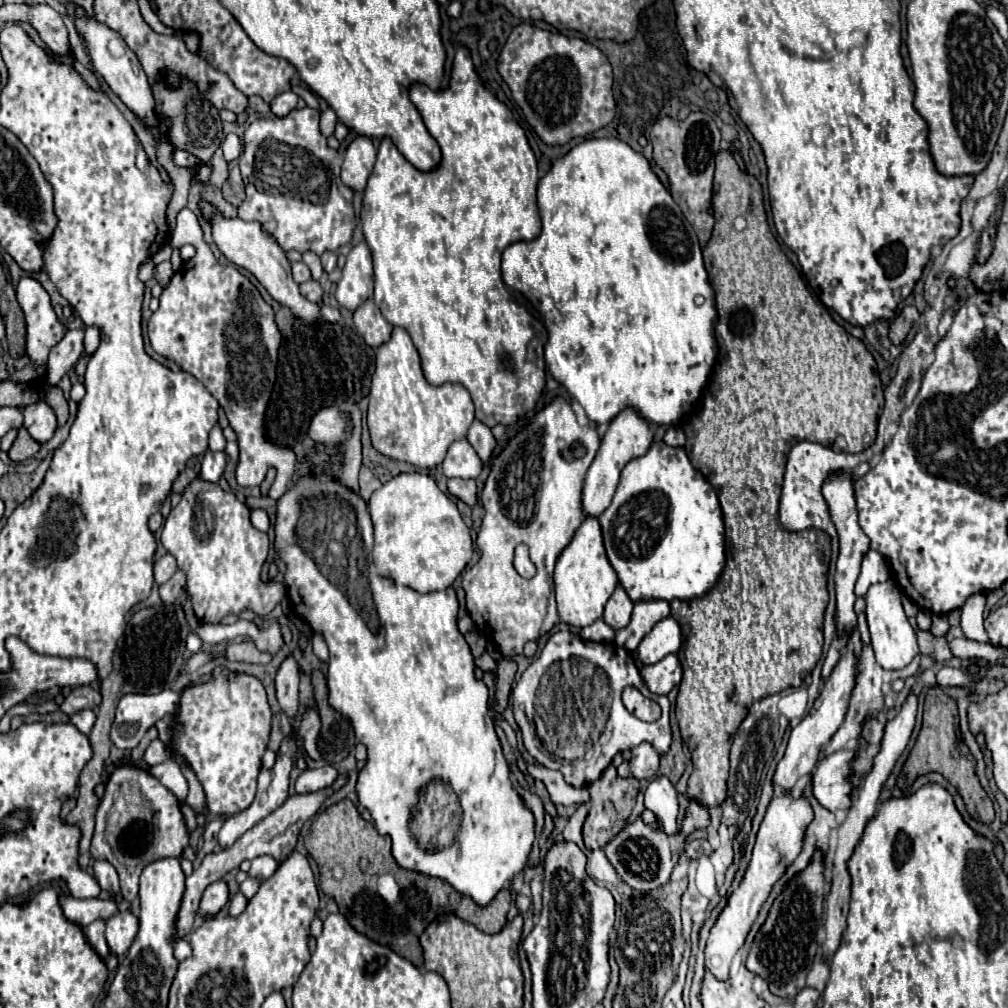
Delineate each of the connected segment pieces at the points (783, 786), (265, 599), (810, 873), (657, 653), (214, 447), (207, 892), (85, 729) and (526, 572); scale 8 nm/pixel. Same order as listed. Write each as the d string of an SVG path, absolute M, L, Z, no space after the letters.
M846 649L838 661L838 665L834 667L832 675L828 677L828 681L824 683L818 699L814 701L814 707L810 709L810 713L792 729L790 739L788 739L788 747L784 757L780 759L774 777L772 777L772 785L776 791L788 793L796 781L804 775L810 775L818 757L820 757L820 747L822 743L826 743L836 729L840 727L840 723L844 721L846 715L846 703L848 703L848 691L852 691L852 675L856 675L856 657L850 649Z
M196 477L184 489L180 503L166 517L162 545L178 559L178 567L186 571L186 589L200 621L220 623L222 617L244 609L252 609L264 617L286 593L278 583L264 585L260 581L260 571L270 549L268 535L252 527L250 509L218 483Z
M820 851L814 853L812 861L800 873L790 879L782 893L774 899L770 913L754 937L752 949L746 959L748 971L762 977L772 995L794 999L806 987L806 975L814 965L820 943L818 933L824 923L824 901L828 895L828 879L826 879L826 863Z
M666 617L654 625L654 629L638 645L640 661L650 665L670 653L678 653L682 645L682 631L674 617Z
M216 425L216 427L210 431L208 449L210 449L210 451L224 451L224 449L226 449L226 437L222 435L222 427L220 427L220 425Z
M220 879L216 883L210 883L204 889L198 915L200 917L212 917L212 915L216 915L228 903L228 899L230 899L230 889L228 889L228 883L224 879Z
M82 709L82 711L74 713L74 715L70 715L70 723L76 725L82 733L88 735L90 729L92 729L92 709Z
M520 543L516 547L516 557L514 557L514 567L516 571L524 577L524 579L532 579L536 575L536 565L530 561L528 557L528 547L524 543Z

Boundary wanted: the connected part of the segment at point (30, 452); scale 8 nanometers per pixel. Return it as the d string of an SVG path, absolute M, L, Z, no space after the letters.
M20 429L18 431L18 437L14 441L14 445L10 447L10 459L12 461L24 461L28 457L34 457L38 451L40 451L40 443L34 441L26 429Z

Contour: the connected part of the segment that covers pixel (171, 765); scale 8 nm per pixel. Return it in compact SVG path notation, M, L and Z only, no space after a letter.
M172 759L166 760L164 763L158 764L150 768L150 773L154 775L166 789L170 789L178 801L184 805L186 803L186 795L188 795L188 783L182 775L182 771L178 764Z

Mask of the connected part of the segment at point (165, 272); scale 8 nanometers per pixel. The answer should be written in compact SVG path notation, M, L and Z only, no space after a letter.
M164 261L164 263L160 263L160 265L154 267L154 279L156 279L162 287L166 287L166 285L170 283L172 275L174 275L174 271L172 271L170 261Z

